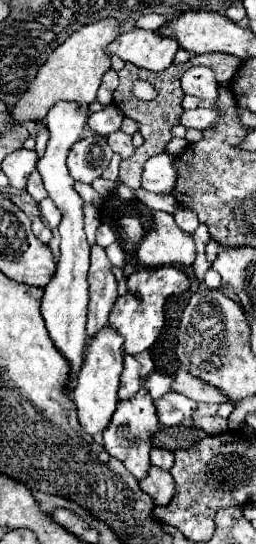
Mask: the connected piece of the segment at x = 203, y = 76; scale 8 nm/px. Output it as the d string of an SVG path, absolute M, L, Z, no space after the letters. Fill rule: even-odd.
M192 67L182 75L182 91L186 95L194 95L198 99L216 99L218 83L214 71L208 67Z

